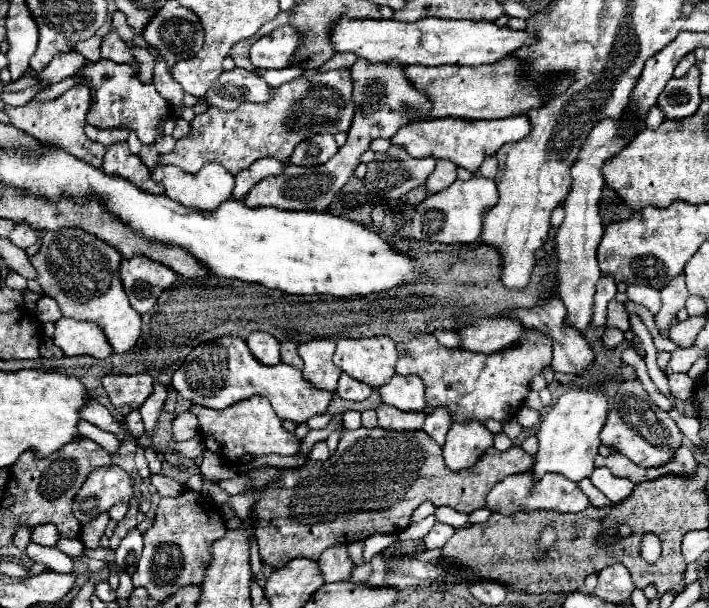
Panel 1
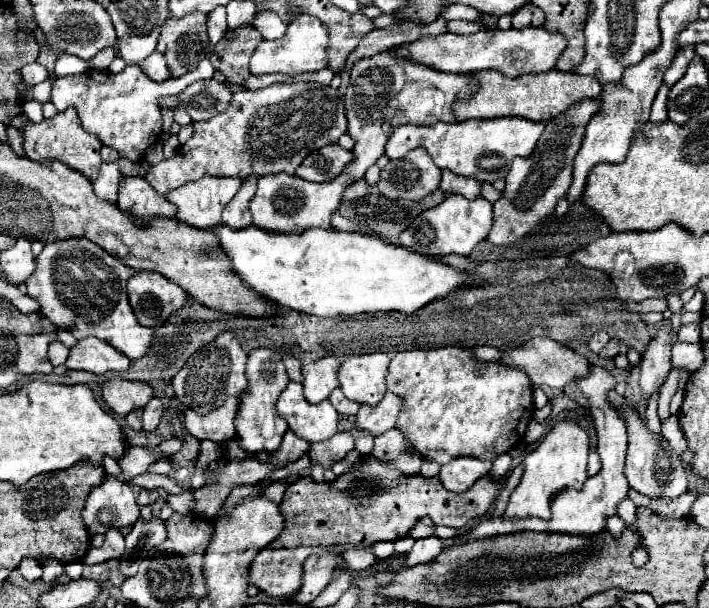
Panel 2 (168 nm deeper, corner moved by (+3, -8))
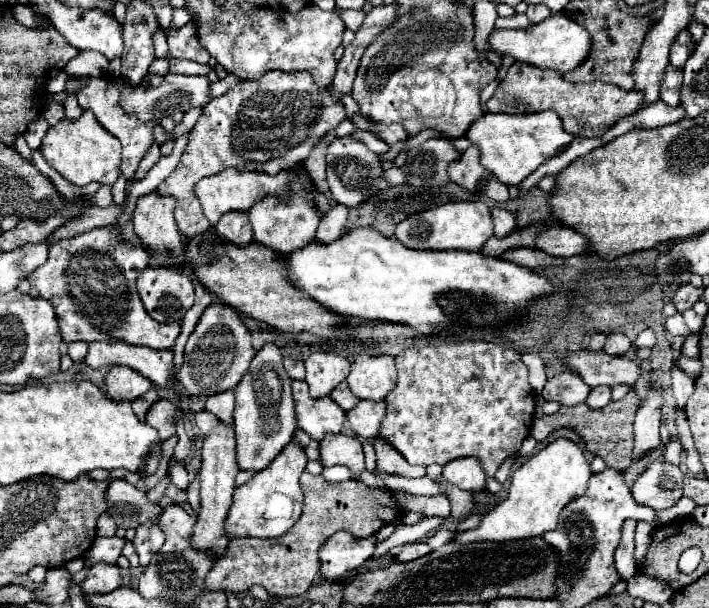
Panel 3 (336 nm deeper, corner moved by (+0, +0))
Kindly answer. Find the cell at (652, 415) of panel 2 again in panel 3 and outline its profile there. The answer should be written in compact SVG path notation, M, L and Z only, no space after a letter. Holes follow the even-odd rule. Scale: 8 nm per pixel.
M670 438L666 442L666 448L662 450L666 462L672 462L672 464L680 464L680 454L682 454L682 444L678 438Z

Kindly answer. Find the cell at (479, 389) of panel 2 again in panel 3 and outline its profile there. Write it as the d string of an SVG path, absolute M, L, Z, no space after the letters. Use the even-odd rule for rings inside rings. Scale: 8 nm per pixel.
M460 340L460 342L442 342L438 346L424 346L424 348L408 348L404 350L404 354L396 356L396 368L398 368L398 382L396 388L386 396L386 404L388 404L388 412L386 418L382 420L382 438L388 440L390 444L394 444L394 448L398 448L398 452L410 462L410 464L446 464L454 458L460 456L478 456L480 464L484 468L484 472L488 476L494 476L498 466L504 462L506 456L510 456L512 452L518 452L522 446L522 440L530 434L530 426L534 422L534 390L528 384L528 370L524 366L524 362L520 360L520 352L512 350L512 348L504 348L498 346L494 342L482 342L482 340Z

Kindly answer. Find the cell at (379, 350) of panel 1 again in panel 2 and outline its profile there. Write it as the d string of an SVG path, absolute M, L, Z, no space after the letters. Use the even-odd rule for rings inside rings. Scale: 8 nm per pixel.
M383 352L349 356L339 370L341 390L347 398L375 406L385 396L385 376L387 376L389 356Z

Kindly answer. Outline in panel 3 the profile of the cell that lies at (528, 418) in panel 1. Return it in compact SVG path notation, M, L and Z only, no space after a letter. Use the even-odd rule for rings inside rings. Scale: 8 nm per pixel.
M630 392L626 398L618 400L618 402L610 402L608 406L594 410L590 408L586 402L576 404L576 406L568 406L566 410L560 410L560 414L554 416L540 416L534 420L532 426L532 436L542 442L550 432L554 432L560 426L568 426L568 428L576 428L578 434L582 436L582 440L588 444L588 450L600 458L604 458L604 462L610 468L622 468L626 470L628 462L630 462L630 454L632 454L632 422L634 422L634 414L638 410L640 400L636 398L634 392Z

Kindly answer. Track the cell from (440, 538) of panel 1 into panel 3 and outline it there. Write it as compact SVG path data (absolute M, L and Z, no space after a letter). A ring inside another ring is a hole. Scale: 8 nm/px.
M414 542L414 544L404 544L400 546L396 552L392 550L392 556L398 560L398 562L410 562L410 560L416 560L420 556L426 556L428 552L432 552L432 548L426 544L426 542Z

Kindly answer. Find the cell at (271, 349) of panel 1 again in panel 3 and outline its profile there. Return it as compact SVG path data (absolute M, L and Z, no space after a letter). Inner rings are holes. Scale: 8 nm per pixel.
M264 344L248 374L234 388L234 430L236 430L236 456L240 470L264 470L292 440L296 430L296 402L292 396L292 378L282 366L282 352L276 344Z

